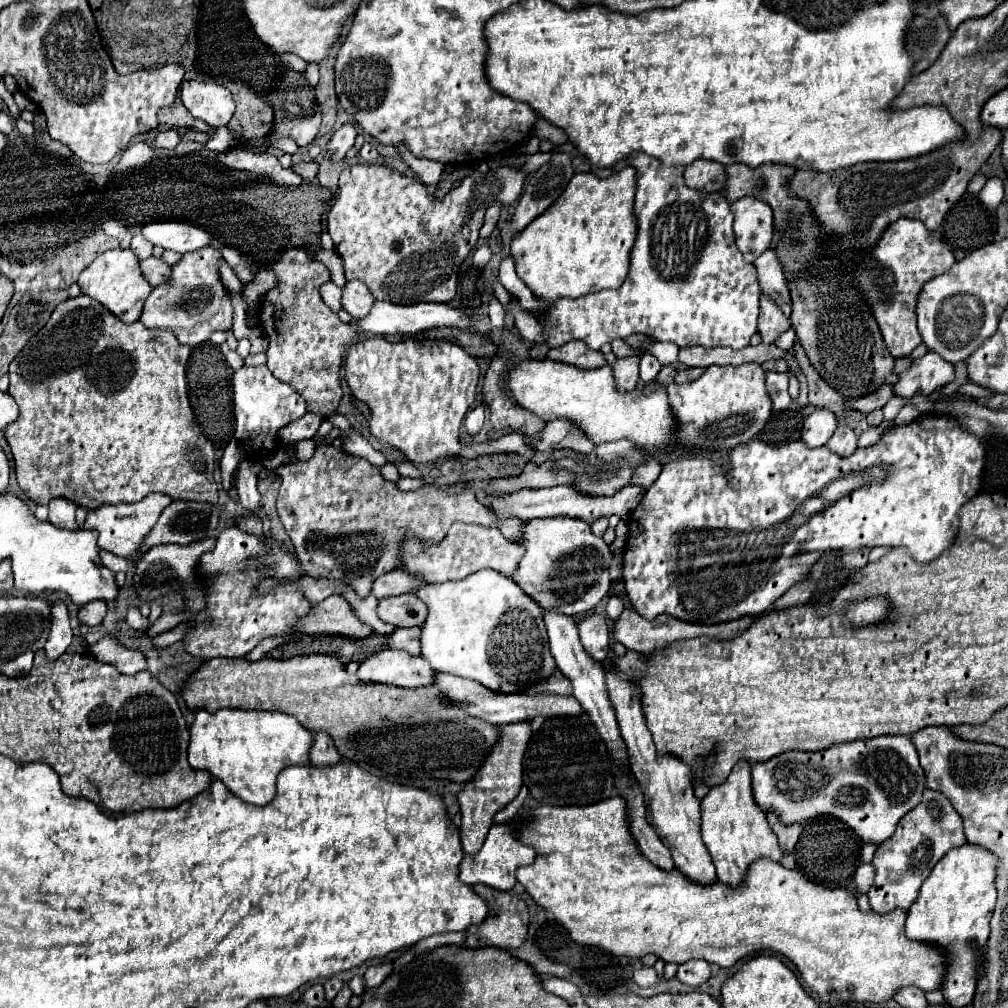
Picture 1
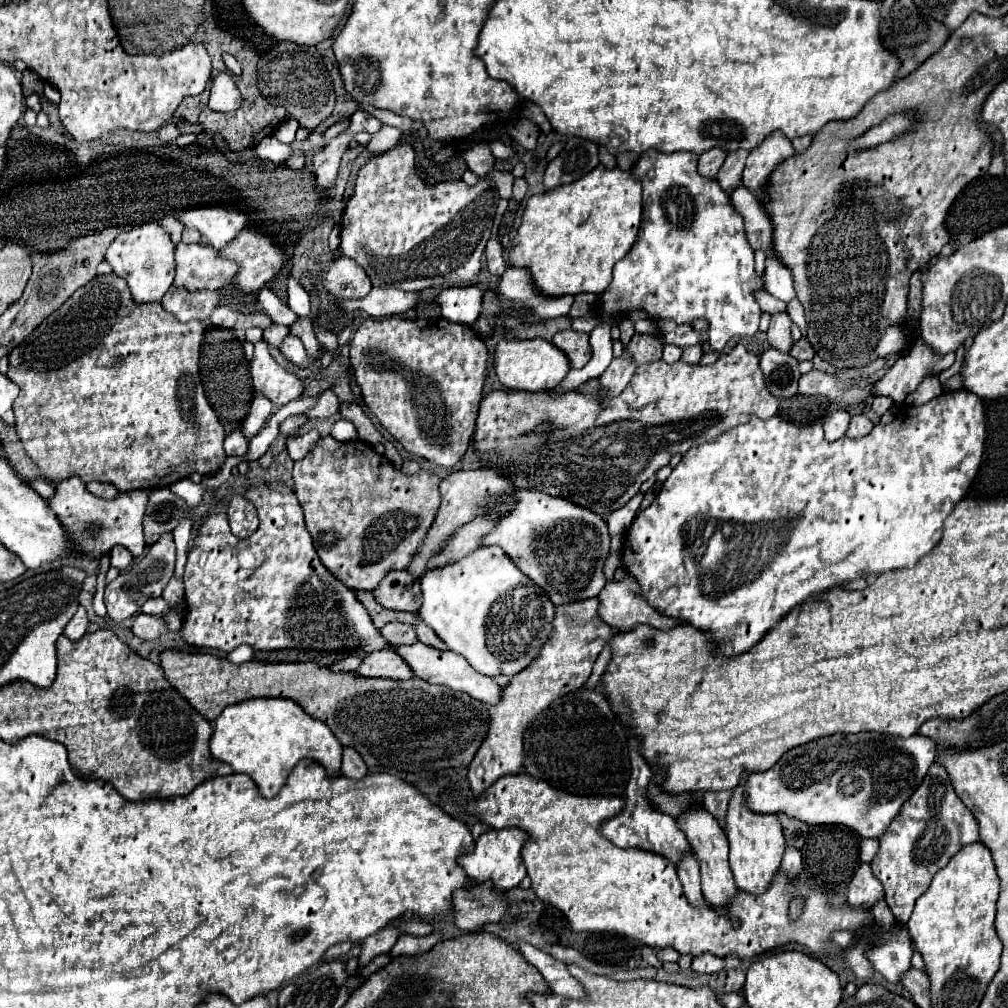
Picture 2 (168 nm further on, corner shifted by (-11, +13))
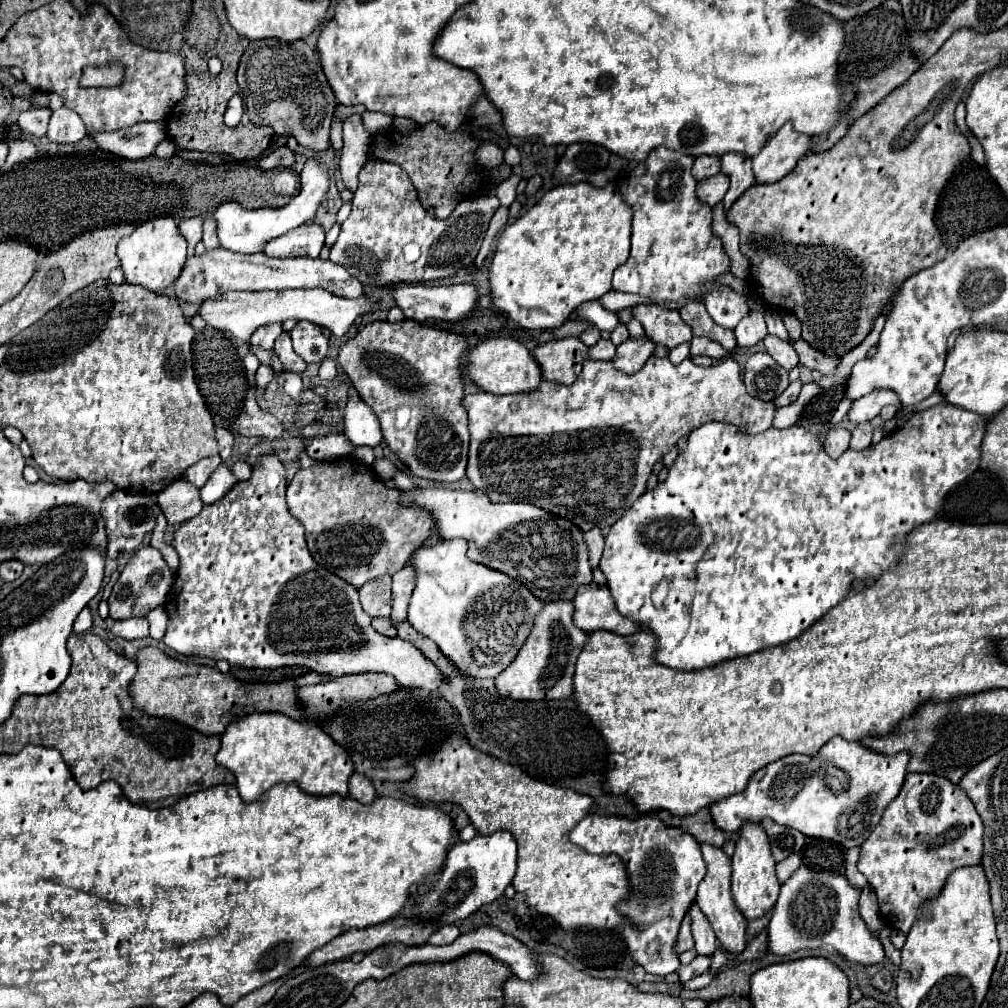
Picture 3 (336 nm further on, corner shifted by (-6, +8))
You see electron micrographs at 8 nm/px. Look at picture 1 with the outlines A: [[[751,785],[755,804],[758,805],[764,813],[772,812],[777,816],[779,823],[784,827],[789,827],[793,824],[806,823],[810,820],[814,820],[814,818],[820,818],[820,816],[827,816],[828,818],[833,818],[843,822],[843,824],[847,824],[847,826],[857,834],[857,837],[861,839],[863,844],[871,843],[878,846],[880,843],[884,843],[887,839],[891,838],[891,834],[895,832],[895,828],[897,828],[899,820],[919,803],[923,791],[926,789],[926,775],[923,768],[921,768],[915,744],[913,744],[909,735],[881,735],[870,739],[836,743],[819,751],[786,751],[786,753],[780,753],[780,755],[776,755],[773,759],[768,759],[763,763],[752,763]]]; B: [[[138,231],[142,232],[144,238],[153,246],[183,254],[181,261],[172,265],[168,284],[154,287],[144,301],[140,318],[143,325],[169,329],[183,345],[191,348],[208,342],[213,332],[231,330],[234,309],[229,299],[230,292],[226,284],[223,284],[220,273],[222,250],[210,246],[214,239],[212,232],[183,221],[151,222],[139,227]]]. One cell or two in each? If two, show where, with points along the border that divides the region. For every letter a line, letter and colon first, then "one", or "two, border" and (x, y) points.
A: one
B: two, border (209, 246), (207, 245), (199, 250), (183, 254)

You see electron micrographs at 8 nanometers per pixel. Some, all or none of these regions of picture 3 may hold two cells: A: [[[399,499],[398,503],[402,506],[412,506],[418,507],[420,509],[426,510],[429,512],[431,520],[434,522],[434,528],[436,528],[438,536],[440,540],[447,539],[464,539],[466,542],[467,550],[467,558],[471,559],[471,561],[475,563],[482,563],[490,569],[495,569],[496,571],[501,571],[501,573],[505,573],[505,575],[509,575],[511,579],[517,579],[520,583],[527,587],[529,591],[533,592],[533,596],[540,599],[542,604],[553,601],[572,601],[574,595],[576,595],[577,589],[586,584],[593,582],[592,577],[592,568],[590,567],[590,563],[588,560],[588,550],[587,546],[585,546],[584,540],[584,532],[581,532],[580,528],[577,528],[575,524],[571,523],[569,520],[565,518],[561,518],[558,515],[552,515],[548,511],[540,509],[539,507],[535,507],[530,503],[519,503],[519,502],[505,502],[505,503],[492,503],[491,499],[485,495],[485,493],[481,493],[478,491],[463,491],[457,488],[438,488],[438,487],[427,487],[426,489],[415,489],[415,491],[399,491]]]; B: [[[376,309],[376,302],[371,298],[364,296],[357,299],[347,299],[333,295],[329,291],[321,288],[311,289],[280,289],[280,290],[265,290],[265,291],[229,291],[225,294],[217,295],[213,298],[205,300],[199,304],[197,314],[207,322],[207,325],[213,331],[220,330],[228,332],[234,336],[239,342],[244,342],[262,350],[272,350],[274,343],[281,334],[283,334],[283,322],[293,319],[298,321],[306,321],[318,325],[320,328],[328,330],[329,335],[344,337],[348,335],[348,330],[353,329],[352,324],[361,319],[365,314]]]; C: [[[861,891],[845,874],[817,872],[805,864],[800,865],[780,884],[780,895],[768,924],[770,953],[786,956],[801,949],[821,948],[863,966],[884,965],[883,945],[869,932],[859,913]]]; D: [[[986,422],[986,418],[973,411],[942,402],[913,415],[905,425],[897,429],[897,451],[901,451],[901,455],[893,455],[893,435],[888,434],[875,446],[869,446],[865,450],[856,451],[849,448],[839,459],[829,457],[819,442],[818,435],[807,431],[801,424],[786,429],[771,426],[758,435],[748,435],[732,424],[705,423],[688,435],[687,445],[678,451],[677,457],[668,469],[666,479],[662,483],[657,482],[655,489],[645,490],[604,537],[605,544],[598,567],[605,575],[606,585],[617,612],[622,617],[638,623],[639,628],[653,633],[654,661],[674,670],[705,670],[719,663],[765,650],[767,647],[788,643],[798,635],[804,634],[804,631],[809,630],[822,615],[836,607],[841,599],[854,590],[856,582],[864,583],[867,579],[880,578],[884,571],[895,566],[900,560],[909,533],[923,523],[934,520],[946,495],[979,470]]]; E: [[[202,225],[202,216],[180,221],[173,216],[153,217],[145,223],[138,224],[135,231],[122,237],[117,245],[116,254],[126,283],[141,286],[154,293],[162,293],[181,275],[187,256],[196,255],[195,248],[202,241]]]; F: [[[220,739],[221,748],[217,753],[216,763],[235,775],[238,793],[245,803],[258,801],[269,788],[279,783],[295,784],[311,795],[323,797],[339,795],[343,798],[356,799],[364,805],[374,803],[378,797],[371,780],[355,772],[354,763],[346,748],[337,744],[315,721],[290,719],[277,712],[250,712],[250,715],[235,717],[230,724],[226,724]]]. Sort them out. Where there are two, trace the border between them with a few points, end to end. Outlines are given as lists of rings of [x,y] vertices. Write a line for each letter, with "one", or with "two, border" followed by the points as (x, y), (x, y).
A: one
B: two, border (282, 322), (275, 321), (261, 325), (251, 335), (251, 344)
C: one
D: one
E: two, border (179, 221), (177, 225), (187, 241), (187, 255)
F: two, border (356, 772), (348, 779), (348, 794), (350, 797)

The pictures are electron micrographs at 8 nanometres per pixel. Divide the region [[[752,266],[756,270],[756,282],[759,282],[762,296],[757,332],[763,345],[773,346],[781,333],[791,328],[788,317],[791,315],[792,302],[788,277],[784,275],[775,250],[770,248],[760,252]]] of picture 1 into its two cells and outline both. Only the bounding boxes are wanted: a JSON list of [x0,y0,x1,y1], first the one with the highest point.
[[752,248,792,317],[757,297,791,346]]

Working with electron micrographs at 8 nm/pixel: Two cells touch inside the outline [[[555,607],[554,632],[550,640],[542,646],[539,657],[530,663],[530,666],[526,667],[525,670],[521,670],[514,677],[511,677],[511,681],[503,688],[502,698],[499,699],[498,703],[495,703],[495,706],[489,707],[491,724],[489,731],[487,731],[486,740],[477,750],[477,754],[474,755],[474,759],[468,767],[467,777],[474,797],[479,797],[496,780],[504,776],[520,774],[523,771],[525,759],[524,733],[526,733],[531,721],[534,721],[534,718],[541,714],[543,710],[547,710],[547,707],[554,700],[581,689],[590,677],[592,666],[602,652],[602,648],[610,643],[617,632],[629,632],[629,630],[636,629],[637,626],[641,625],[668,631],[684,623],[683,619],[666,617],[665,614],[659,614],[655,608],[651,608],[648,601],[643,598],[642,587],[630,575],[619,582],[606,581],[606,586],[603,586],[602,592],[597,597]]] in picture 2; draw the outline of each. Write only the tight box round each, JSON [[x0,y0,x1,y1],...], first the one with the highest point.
[[597,575,684,632],[467,597,617,797]]

